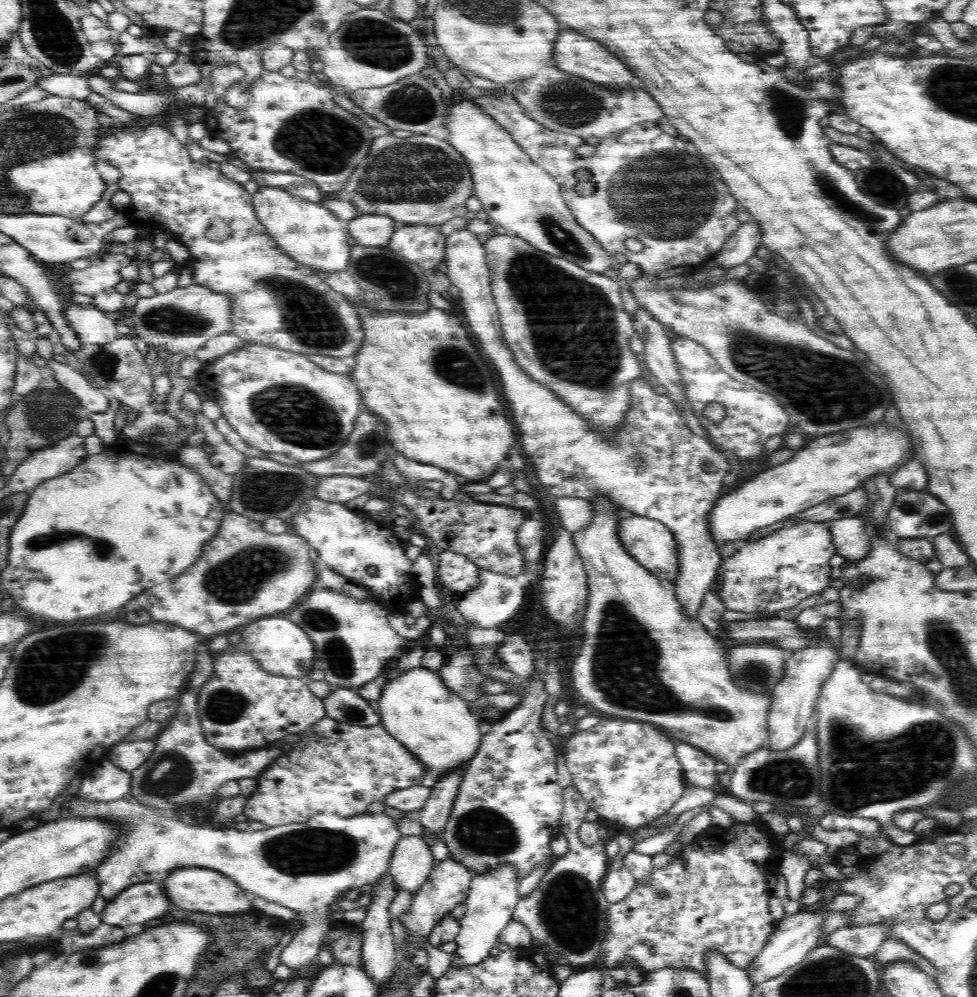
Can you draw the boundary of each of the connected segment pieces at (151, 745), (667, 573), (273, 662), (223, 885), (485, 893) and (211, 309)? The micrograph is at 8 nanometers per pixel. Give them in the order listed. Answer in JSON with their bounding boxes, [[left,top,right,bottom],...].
[[105,739,156,772],[618,515,680,583],[241,616,317,679],[162,867,256,914],[452,865,520,967],[129,284,231,354]]

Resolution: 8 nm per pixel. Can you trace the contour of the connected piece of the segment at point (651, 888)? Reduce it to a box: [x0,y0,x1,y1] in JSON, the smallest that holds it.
[602,820,780,976]

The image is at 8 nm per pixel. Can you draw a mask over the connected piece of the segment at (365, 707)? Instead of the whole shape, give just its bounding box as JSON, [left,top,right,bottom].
[323,688,380,727]

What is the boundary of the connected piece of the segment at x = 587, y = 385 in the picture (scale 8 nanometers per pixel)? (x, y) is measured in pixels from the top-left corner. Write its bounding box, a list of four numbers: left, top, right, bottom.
[483,233,642,439]

